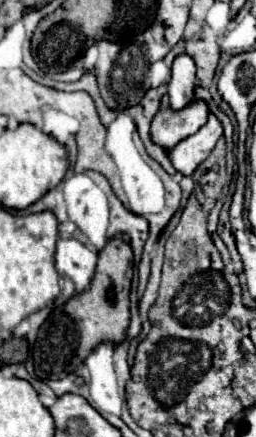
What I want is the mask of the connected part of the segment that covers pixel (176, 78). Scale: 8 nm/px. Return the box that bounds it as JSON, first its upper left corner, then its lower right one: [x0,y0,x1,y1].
[167,54,195,110]

